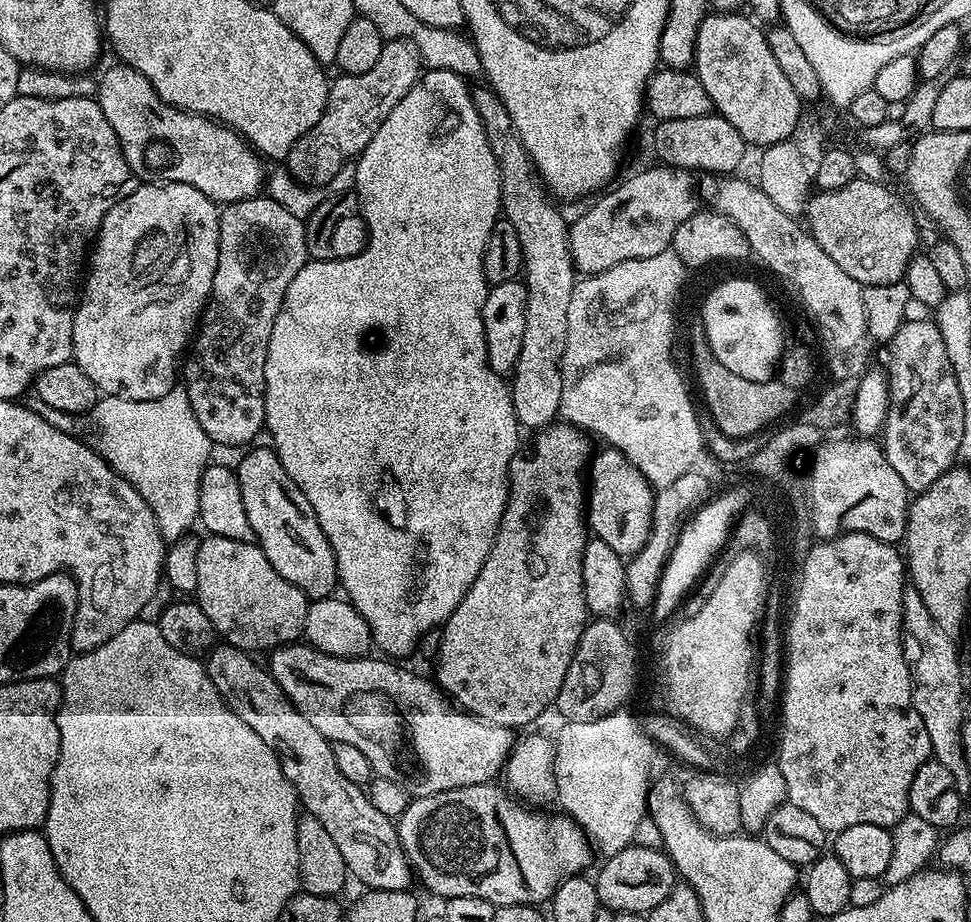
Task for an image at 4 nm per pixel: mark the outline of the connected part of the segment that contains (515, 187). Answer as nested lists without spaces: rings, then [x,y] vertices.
[[[490,86],[472,88],[474,110],[484,123],[486,142],[494,150],[494,162],[500,171],[500,207],[503,219],[514,226],[522,246],[522,279],[526,289],[526,330],[522,330],[522,350],[510,374],[514,414],[521,429],[548,427],[560,415],[562,374],[560,363],[566,350],[566,330],[570,330],[570,294],[578,279],[568,241],[569,221],[560,213],[561,205],[550,195],[544,179],[522,146],[522,138],[510,118],[510,110]]]

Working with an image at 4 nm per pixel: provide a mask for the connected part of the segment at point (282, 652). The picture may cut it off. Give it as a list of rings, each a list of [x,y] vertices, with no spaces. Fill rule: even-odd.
[[[297,642],[295,644],[286,644],[282,648],[277,648],[271,653],[270,671],[272,677],[278,682],[278,686],[282,686],[282,690],[294,702],[294,706],[302,714],[306,714],[307,720],[320,731],[327,740],[331,740],[333,744],[345,744],[346,746],[355,746],[357,750],[362,750],[362,754],[366,754],[366,762],[370,762],[373,773],[382,778],[390,778],[390,782],[398,782],[398,786],[402,786],[409,794],[409,797],[417,796],[433,796],[439,792],[446,790],[458,790],[462,786],[478,786],[495,781],[497,777],[503,773],[504,763],[508,761],[508,755],[512,753],[514,743],[513,729],[503,728],[497,724],[486,722],[482,718],[472,715],[471,712],[465,712],[463,708],[457,706],[431,679],[428,680],[424,676],[415,676],[412,672],[407,672],[404,668],[399,668],[399,663],[393,662],[388,658],[379,658],[380,660],[372,660],[373,658],[338,658],[326,654],[322,650],[312,647],[307,642]]]

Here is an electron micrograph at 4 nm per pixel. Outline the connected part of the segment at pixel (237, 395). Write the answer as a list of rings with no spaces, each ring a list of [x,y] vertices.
[[[267,194],[251,196],[245,200],[239,200],[227,205],[220,212],[220,245],[218,246],[218,270],[214,270],[214,282],[212,283],[212,295],[208,298],[208,303],[198,321],[198,327],[194,333],[194,339],[190,344],[190,351],[182,364],[182,387],[189,394],[189,400],[193,404],[194,414],[197,415],[198,422],[205,430],[213,445],[229,444],[236,448],[239,444],[251,445],[259,432],[265,431],[266,425],[264,415],[266,414],[266,402],[264,401],[264,383],[266,382],[266,354],[270,346],[270,330],[274,330],[274,318],[278,318],[278,310],[286,298],[286,290],[290,282],[294,282],[294,274],[302,270],[302,266],[308,263],[310,253],[308,253],[308,236],[304,233],[305,221],[300,220],[286,206],[278,206],[278,202],[271,200]]]

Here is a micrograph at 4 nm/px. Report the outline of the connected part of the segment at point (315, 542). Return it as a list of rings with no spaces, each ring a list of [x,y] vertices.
[[[271,447],[255,448],[248,450],[253,452],[246,453],[240,465],[234,468],[247,517],[254,526],[255,543],[259,544],[266,558],[270,558],[270,566],[274,566],[286,582],[298,586],[309,601],[333,595],[338,588],[334,550],[326,534],[322,534],[322,526],[318,526],[310,502],[306,502],[306,494],[294,486],[290,474],[286,474]]]

